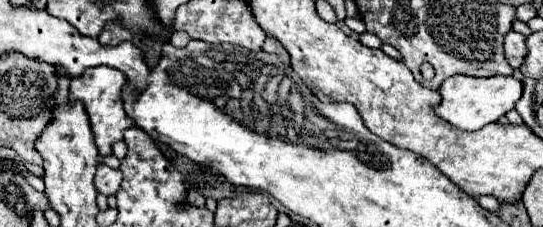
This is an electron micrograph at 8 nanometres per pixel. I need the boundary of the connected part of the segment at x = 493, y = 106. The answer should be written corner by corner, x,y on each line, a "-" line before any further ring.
452,76
440,86
442,104
436,106
436,114
460,130
480,130
482,126
496,122
522,96
522,82
514,76
490,76
490,78
472,78
472,76

